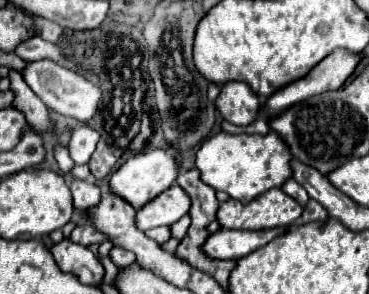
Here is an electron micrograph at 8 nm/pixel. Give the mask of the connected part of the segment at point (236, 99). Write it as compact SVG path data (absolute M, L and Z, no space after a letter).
M231 80L227 84L223 84L217 100L215 100L215 108L219 110L219 114L237 126L247 126L251 124L257 114L259 114L259 98L255 96L255 92L251 92L251 88L247 88L247 84Z

